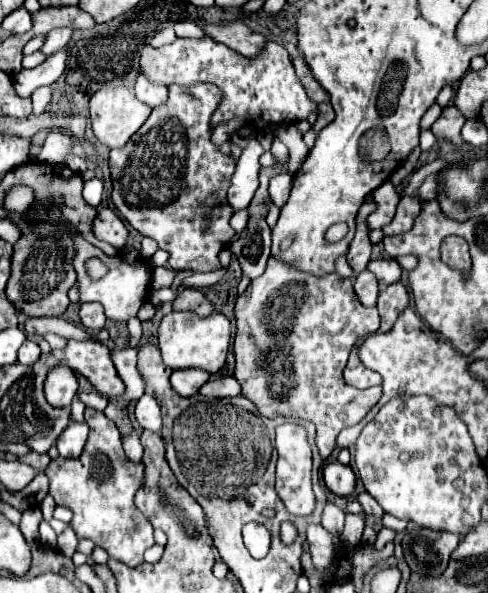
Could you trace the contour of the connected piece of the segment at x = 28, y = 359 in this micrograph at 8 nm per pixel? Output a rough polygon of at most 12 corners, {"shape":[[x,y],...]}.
{"shape":[[29,339],[21,345],[17,361],[33,365],[41,355],[39,345]]}

